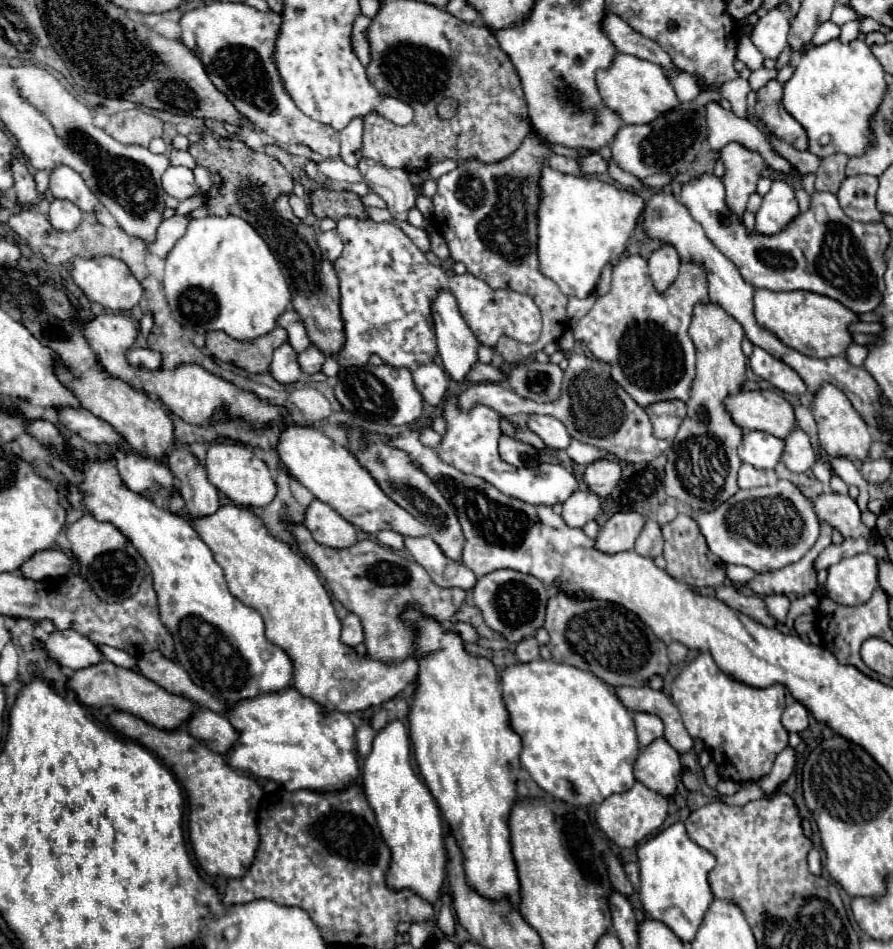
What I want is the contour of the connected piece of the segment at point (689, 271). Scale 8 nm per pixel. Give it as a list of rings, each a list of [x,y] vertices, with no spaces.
[[[630,255],[626,259],[620,259],[614,265],[610,291],[604,297],[598,297],[594,307],[588,311],[588,315],[570,329],[576,341],[582,341],[598,361],[604,361],[612,367],[610,369],[612,379],[642,409],[646,409],[652,403],[658,403],[660,399],[662,401],[668,401],[668,399],[688,401],[692,393],[692,381],[696,377],[696,353],[694,353],[694,343],[688,337],[688,325],[690,325],[696,303],[708,303],[708,301],[710,301],[708,279],[706,279],[706,269],[702,263],[684,261],[676,281],[664,293],[658,293],[648,275],[646,259],[642,259],[640,255]]]

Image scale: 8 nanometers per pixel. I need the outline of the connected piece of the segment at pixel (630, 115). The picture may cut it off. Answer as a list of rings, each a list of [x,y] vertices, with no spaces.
[[[618,53],[612,63],[612,69],[600,71],[596,75],[596,83],[604,103],[612,111],[616,111],[624,123],[630,123],[630,125],[648,125],[658,117],[662,117],[664,113],[680,107],[680,101],[670,81],[664,77],[662,69],[650,61],[640,61],[638,57],[632,57],[632,55]]]

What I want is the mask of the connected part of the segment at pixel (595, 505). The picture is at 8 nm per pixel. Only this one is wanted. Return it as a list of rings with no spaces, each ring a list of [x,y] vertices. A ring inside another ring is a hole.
[[[576,491],[568,501],[564,501],[562,519],[568,527],[584,527],[588,521],[596,519],[596,515],[602,511],[600,497],[592,491]]]

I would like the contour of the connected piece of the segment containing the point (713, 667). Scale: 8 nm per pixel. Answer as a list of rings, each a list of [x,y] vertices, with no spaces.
[[[700,653],[680,671],[672,683],[672,701],[680,711],[688,735],[694,741],[704,741],[720,779],[732,779],[736,783],[760,781],[770,773],[776,755],[788,747],[788,731],[780,721],[786,707],[784,687],[748,687],[724,675],[710,653]]]

